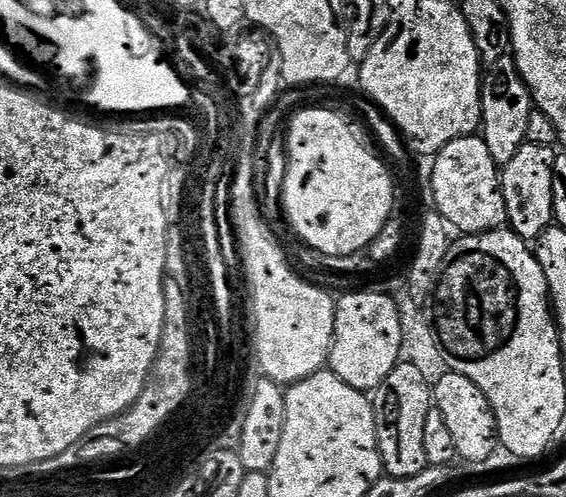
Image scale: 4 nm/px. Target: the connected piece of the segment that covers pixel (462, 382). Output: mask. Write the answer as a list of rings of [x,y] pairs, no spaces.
[[[449,370],[443,371],[443,376],[433,381],[433,407],[444,414],[444,422],[448,422],[452,438],[456,441],[458,460],[467,460],[470,464],[482,464],[494,451],[499,451],[500,441],[498,427],[492,406],[488,398],[484,398],[484,390],[472,382],[472,378],[464,378],[464,374],[456,374]]]

